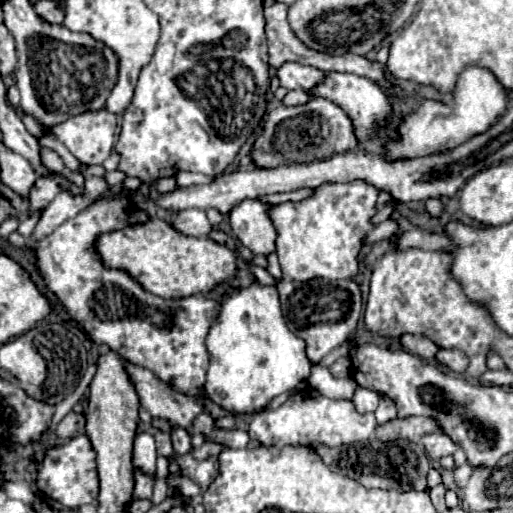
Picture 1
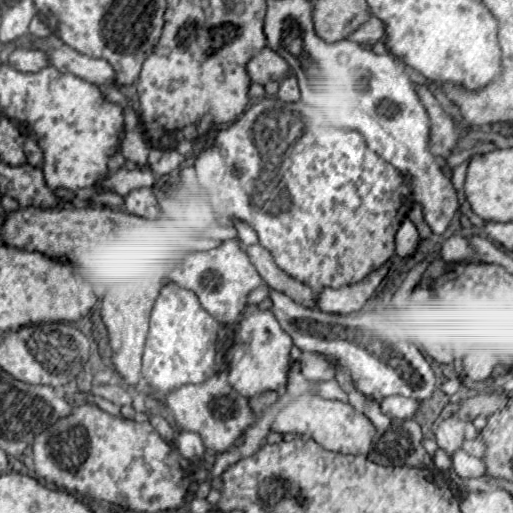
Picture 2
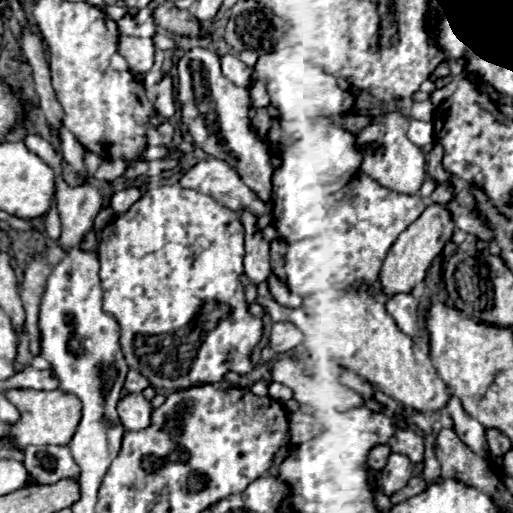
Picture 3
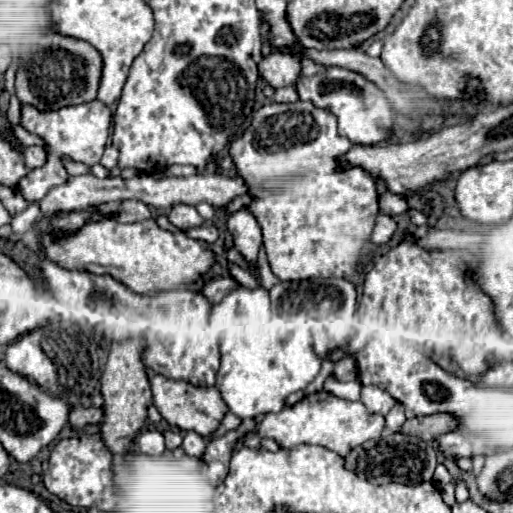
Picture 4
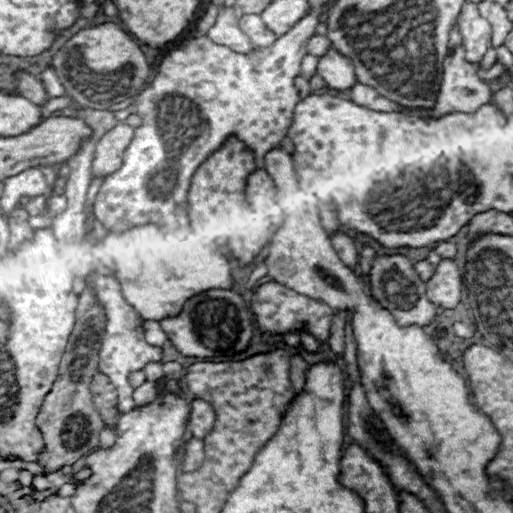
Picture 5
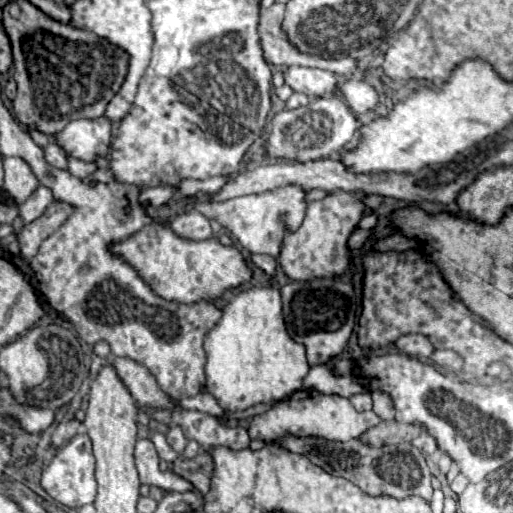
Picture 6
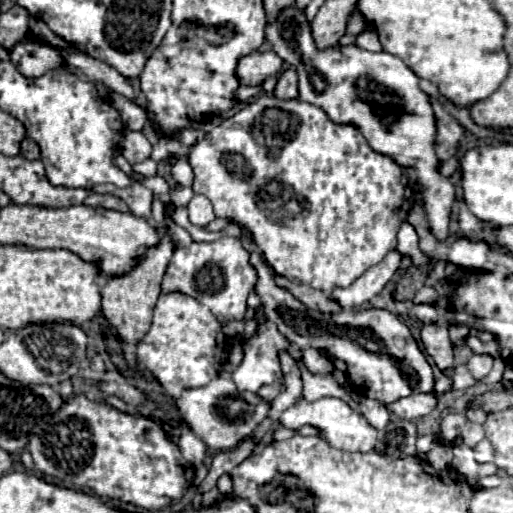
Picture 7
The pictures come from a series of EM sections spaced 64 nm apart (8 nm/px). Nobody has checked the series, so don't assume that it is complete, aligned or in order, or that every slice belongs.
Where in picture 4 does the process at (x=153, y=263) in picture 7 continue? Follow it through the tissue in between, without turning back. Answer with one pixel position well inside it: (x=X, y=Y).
(x=126, y=383)

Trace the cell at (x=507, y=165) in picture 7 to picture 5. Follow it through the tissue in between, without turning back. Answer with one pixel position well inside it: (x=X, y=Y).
(x=359, y=472)

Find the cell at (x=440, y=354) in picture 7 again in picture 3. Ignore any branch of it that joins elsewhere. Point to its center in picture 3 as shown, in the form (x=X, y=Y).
(x=159, y=94)

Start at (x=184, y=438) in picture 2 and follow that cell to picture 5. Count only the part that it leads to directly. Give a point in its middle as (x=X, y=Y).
(x=56, y=204)

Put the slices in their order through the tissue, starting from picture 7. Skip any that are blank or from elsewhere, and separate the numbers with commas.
7, 2, 3, 4, 1, 6, 5

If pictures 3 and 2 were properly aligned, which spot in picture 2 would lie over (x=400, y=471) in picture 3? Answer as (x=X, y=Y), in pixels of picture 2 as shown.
(x=9, y=156)

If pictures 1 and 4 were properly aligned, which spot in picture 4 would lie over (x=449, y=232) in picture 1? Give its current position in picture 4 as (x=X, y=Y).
(x=440, y=231)

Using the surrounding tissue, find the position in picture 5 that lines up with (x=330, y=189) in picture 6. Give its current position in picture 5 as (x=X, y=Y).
(x=344, y=316)

